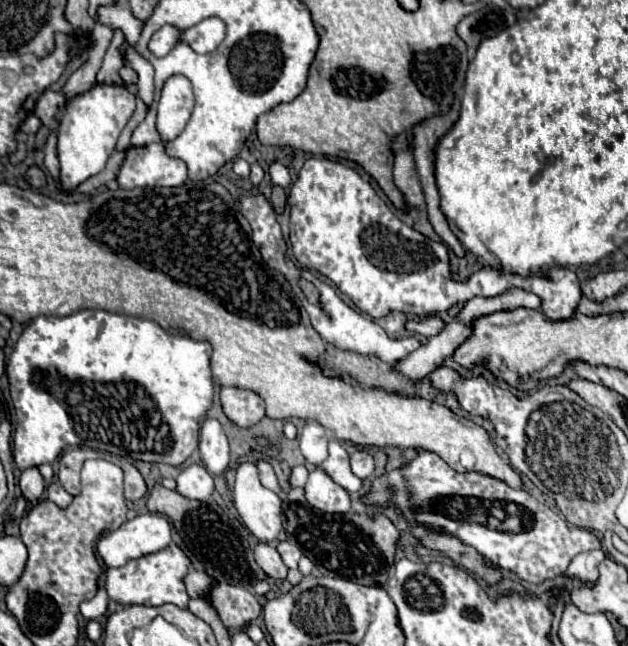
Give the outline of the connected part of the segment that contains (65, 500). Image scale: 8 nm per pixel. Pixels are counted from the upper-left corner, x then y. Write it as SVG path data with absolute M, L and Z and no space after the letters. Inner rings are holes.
M52 483L52 485L48 485L48 501L52 501L52 503L56 503L58 507L68 507L70 503L72 503L72 495L66 491L66 489L62 489L58 483Z

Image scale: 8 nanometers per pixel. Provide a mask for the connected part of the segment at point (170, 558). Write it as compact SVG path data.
M170 545L170 547L166 547L158 553L146 555L142 559L132 559L124 567L106 569L108 597L112 601L116 601L118 605L140 603L140 605L158 607L158 605L164 605L164 603L172 603L172 605L186 609L188 595L186 595L184 577L188 573L188 565L190 565L190 559L176 545Z

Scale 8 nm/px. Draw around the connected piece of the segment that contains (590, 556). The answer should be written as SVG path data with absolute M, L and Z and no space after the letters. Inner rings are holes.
M602 549L582 553L582 555L572 559L566 575L568 577L580 577L582 581L596 581L598 579L598 565L602 563L604 557L606 555L604 555Z

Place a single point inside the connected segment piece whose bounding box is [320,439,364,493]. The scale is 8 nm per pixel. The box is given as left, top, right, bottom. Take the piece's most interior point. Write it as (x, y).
(337, 465)

